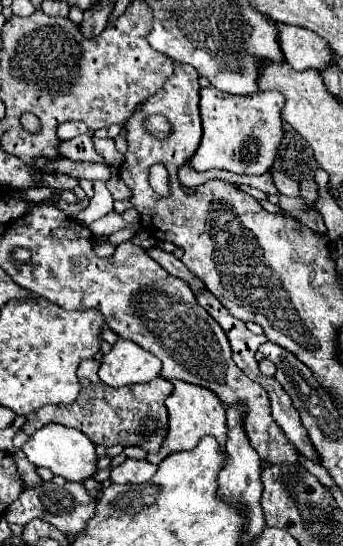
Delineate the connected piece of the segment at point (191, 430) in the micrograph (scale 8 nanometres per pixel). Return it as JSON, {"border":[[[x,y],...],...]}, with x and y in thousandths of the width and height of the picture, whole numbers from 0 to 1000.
{"border":[[[499,698],[499,701],[510,705],[510,712],[481,734],[493,764],[499,764],[493,789],[487,789],[487,800],[481,800],[469,822],[452,826],[452,830],[434,830],[429,844],[464,848],[481,837],[493,837],[499,830],[551,826],[598,797],[621,797],[633,804],[633,811],[638,811],[638,822],[650,826],[656,808],[662,808],[662,775],[656,775],[656,745],[650,745],[650,738],[627,727],[627,720],[615,720],[615,716],[592,712],[592,709],[574,709],[574,705],[557,705],[557,701],[539,701],[539,698]]]}

